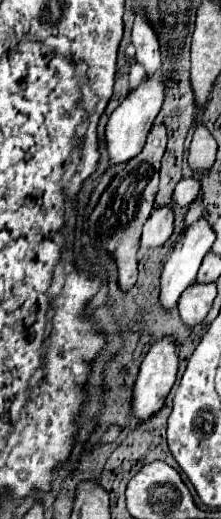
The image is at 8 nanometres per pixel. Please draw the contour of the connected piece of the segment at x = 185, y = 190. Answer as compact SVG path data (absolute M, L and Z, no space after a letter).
M197 178L181 180L173 190L173 204L175 206L189 206L201 190L201 182Z

